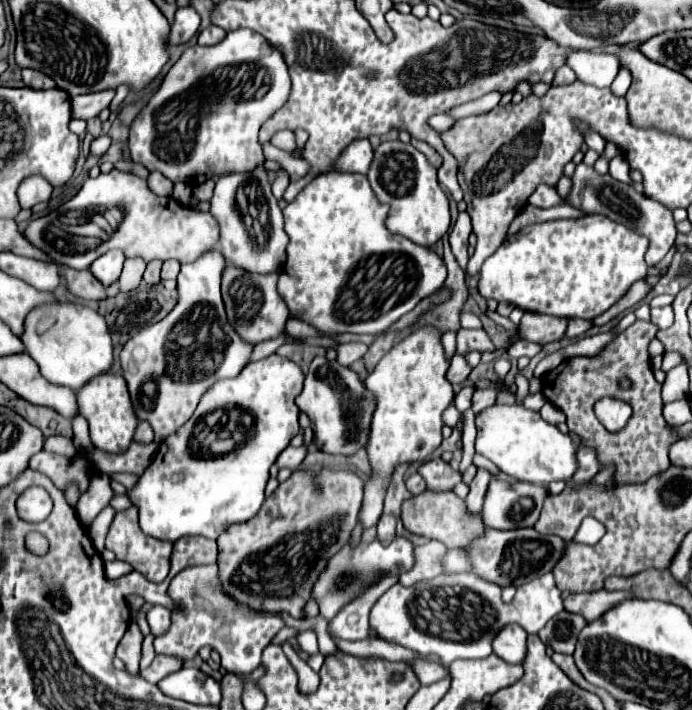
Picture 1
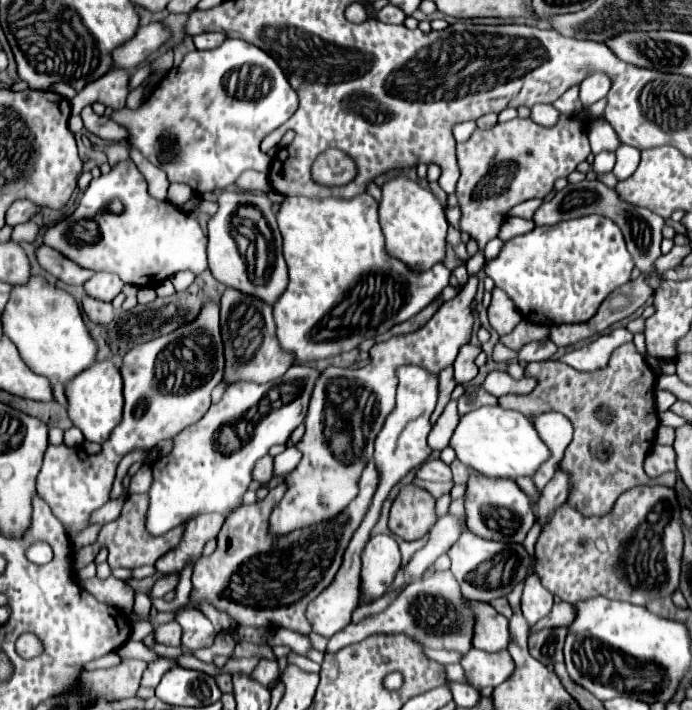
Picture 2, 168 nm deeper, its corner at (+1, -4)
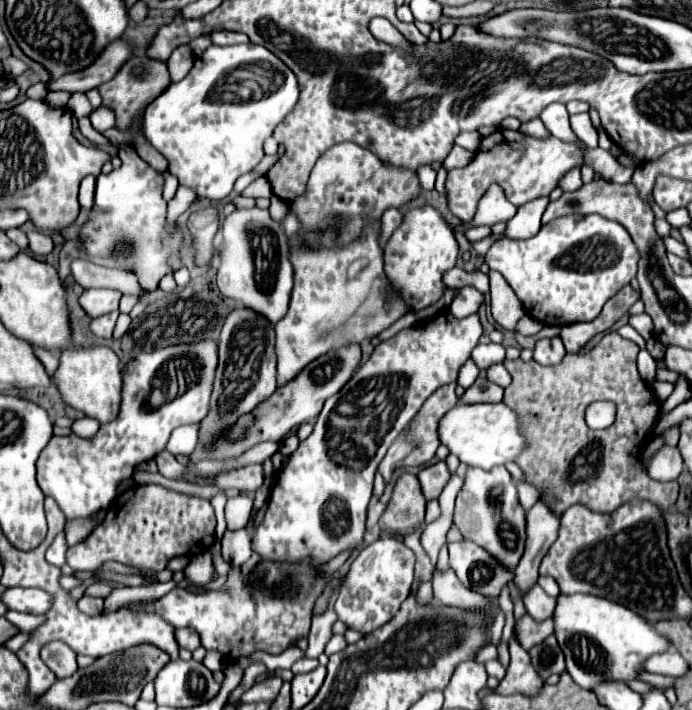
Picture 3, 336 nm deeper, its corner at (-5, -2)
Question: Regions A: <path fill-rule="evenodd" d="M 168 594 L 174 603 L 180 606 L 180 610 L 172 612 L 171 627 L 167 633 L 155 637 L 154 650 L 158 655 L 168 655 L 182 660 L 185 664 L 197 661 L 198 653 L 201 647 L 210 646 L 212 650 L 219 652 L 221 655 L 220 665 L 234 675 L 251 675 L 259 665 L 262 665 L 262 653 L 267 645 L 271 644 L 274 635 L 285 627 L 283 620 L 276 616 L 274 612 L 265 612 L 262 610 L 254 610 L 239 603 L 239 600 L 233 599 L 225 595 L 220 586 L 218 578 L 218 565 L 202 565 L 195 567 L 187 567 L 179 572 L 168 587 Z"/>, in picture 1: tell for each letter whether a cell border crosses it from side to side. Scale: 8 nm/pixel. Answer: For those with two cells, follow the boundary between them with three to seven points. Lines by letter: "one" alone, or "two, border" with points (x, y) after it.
A: one

